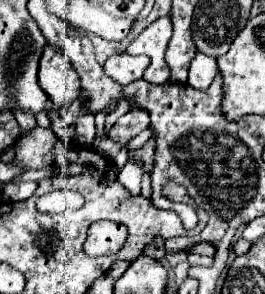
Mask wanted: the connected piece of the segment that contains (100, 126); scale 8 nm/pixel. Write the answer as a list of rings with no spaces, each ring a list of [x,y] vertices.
[[[117,103],[110,104],[109,106],[105,107],[101,112],[95,115],[97,136],[105,136],[104,122],[106,120],[107,115],[116,107],[116,105]]]

